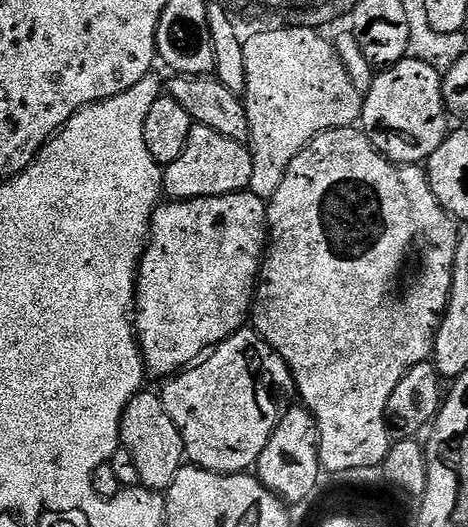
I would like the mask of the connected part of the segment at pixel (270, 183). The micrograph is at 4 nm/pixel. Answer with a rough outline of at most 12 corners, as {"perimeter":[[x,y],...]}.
{"perimeter":[[313,27],[244,38],[248,192],[361,119],[336,44]]}

